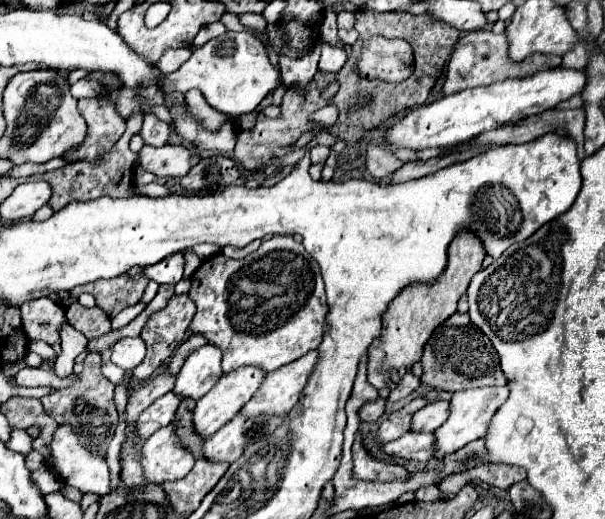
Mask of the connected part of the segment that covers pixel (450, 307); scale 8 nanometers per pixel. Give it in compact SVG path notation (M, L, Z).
M462 229L452 243L448 245L448 263L442 275L434 283L412 283L404 287L388 305L382 315L382 333L376 337L368 349L368 381L382 389L390 379L390 367L410 367L414 361L420 361L422 347L426 339L432 335L438 323L446 321L450 313L456 311L456 303L462 293L466 293L472 275L482 269L482 261L486 257L486 249L478 235Z

